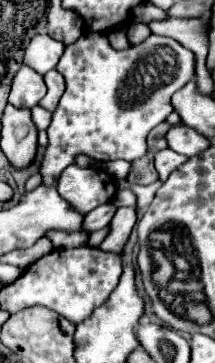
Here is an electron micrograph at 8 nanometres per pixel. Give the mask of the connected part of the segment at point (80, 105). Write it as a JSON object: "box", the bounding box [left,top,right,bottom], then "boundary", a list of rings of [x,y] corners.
{"box":[40,33,194,187],"boundary":[[[84,33],[78,41],[66,47],[56,69],[66,81],[66,91],[52,115],[52,123],[48,127],[48,145],[40,161],[42,185],[48,187],[56,185],[60,173],[72,165],[78,155],[86,155],[102,163],[112,159],[134,161],[142,157],[146,153],[146,135],[150,129],[166,121],[166,117],[172,113],[170,97],[194,77],[194,53],[182,47],[178,41],[160,35],[150,35],[134,47],[116,51],[112,49],[106,33]]]}

